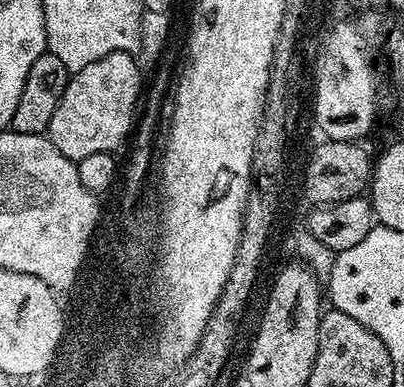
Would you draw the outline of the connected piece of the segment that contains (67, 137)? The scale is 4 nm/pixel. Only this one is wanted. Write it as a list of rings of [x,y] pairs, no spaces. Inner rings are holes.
[[[117,50],[71,73],[64,96],[60,96],[56,112],[52,112],[48,137],[74,163],[84,160],[84,156],[96,156],[96,152],[117,151],[117,146],[131,137],[136,126],[134,105],[139,105],[144,90],[142,74],[134,57],[133,53]]]

